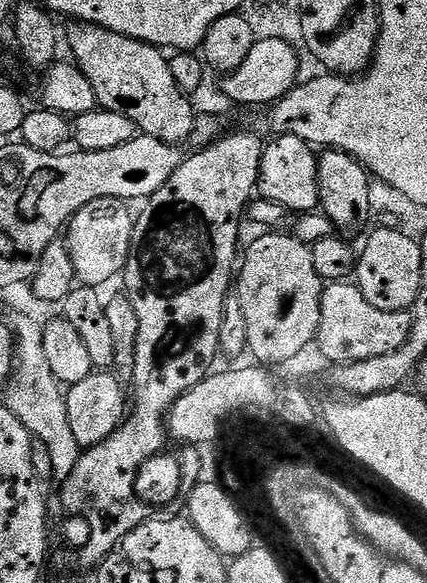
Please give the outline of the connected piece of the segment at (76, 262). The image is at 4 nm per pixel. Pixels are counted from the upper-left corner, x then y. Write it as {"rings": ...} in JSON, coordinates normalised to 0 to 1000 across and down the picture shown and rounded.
{"rings":[[[255,336],[211,346],[164,377],[150,410],[169,439],[176,479],[194,492],[239,494],[293,465],[307,429],[314,367],[293,345]]]}

